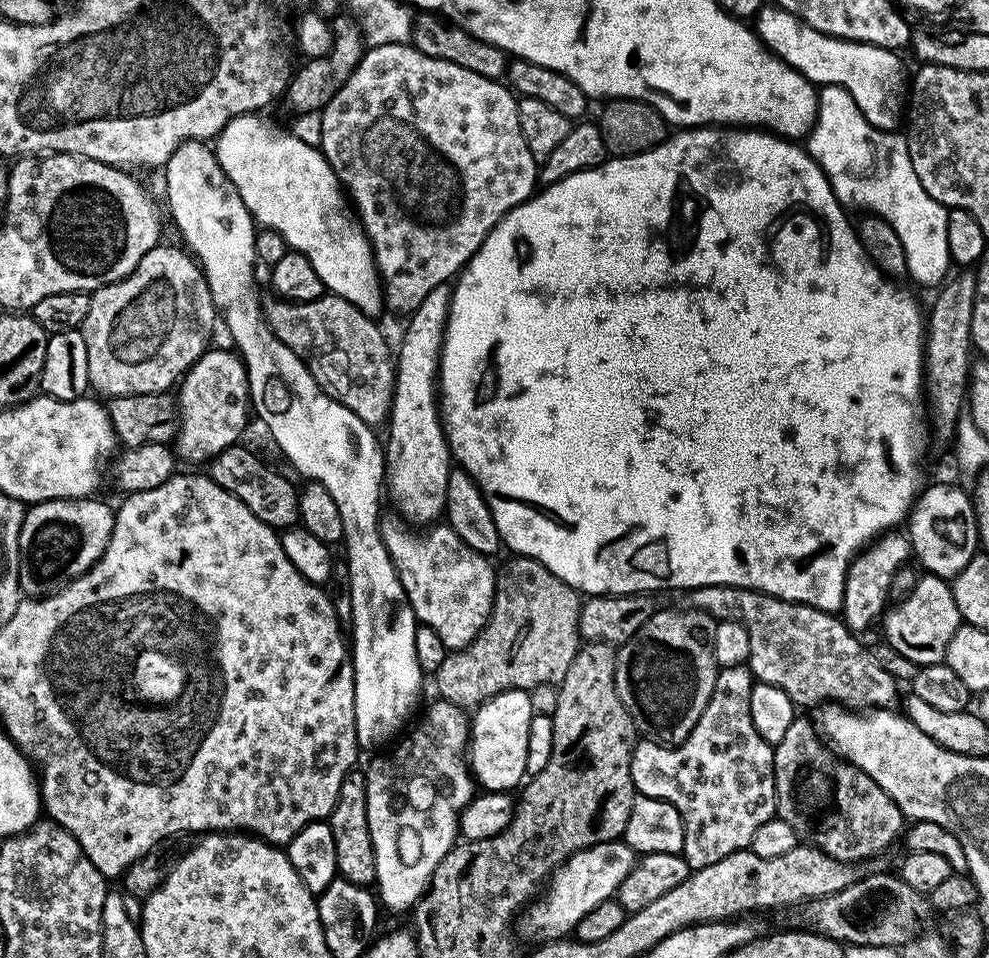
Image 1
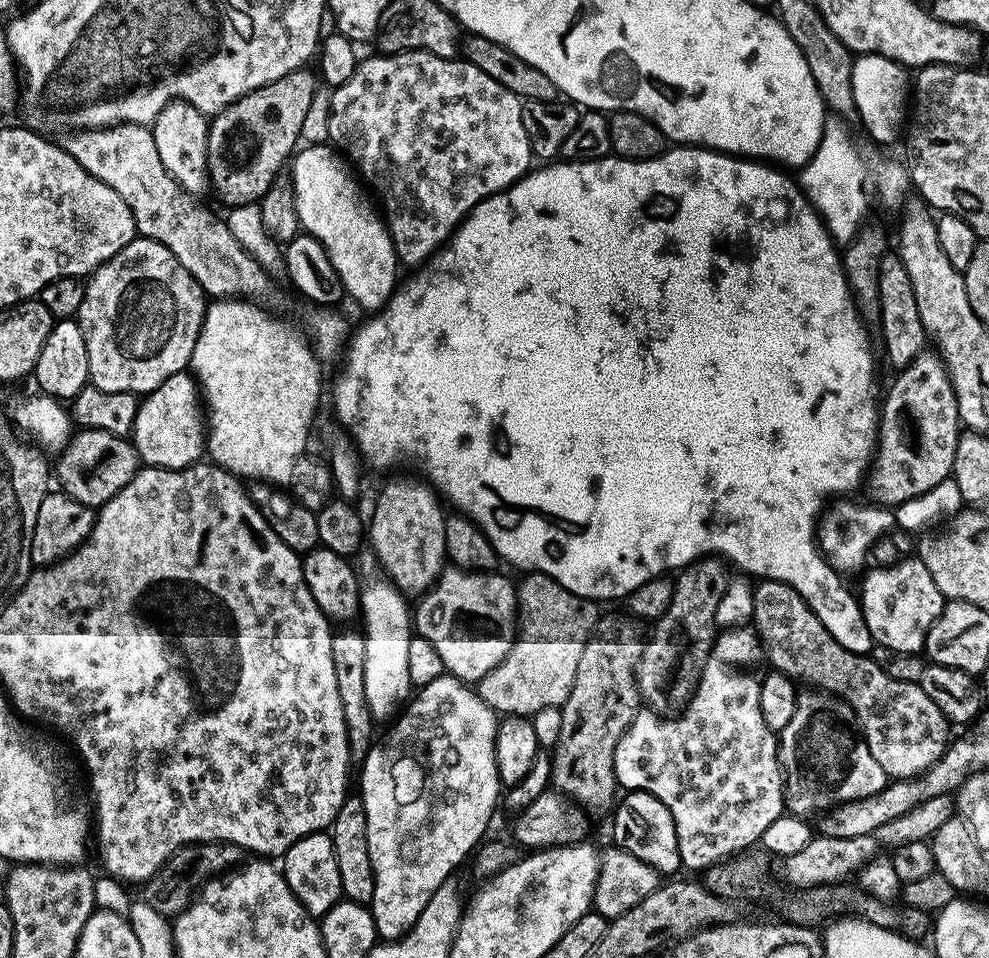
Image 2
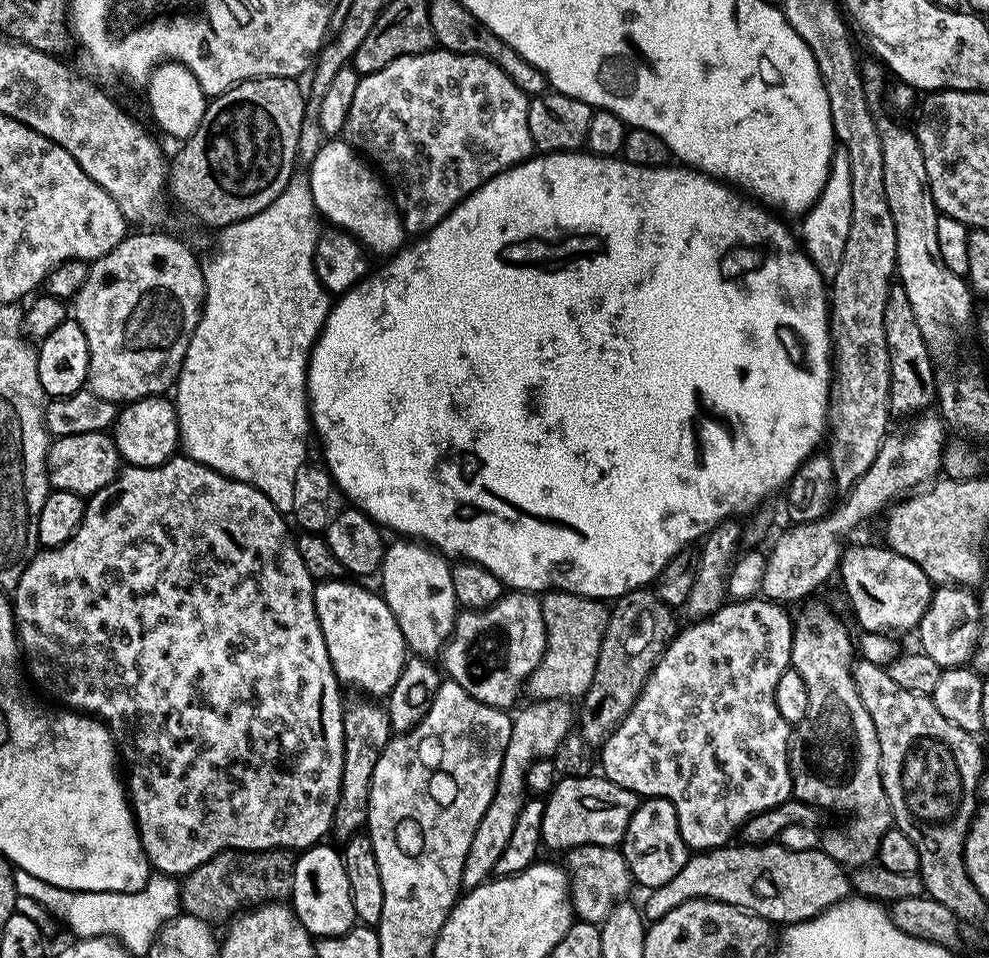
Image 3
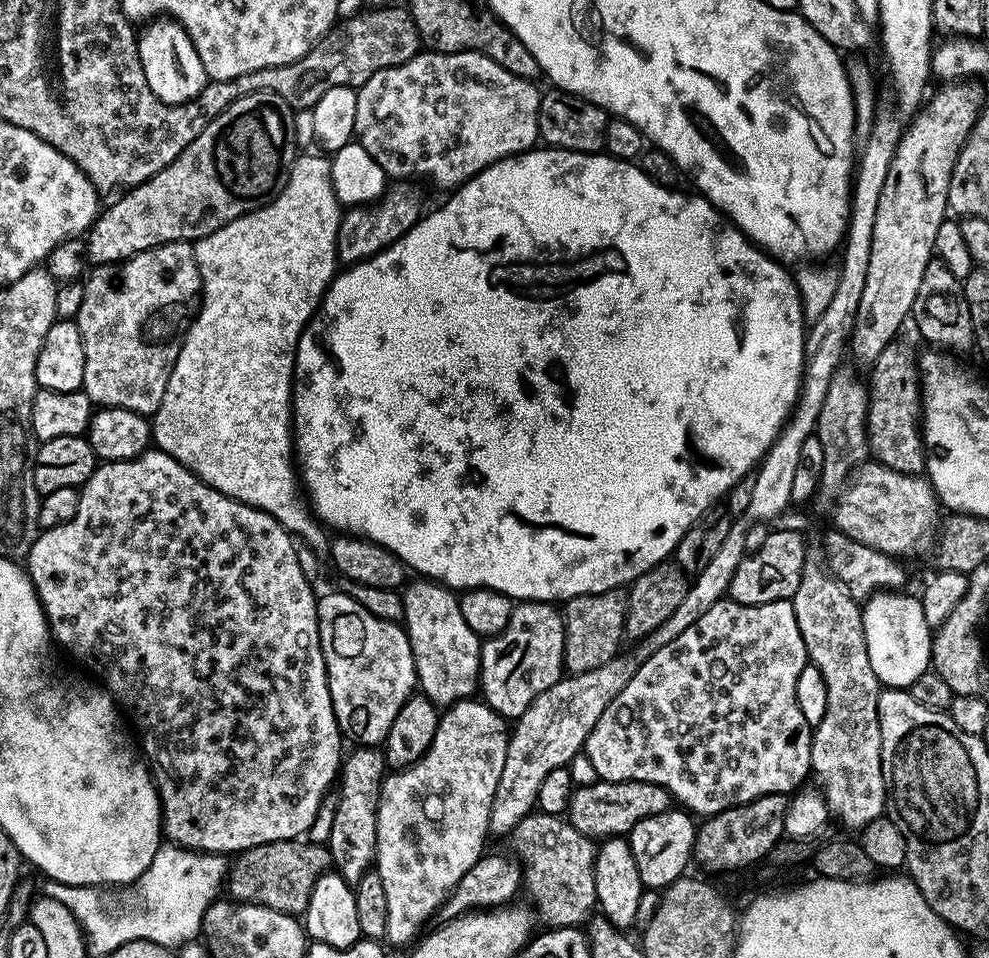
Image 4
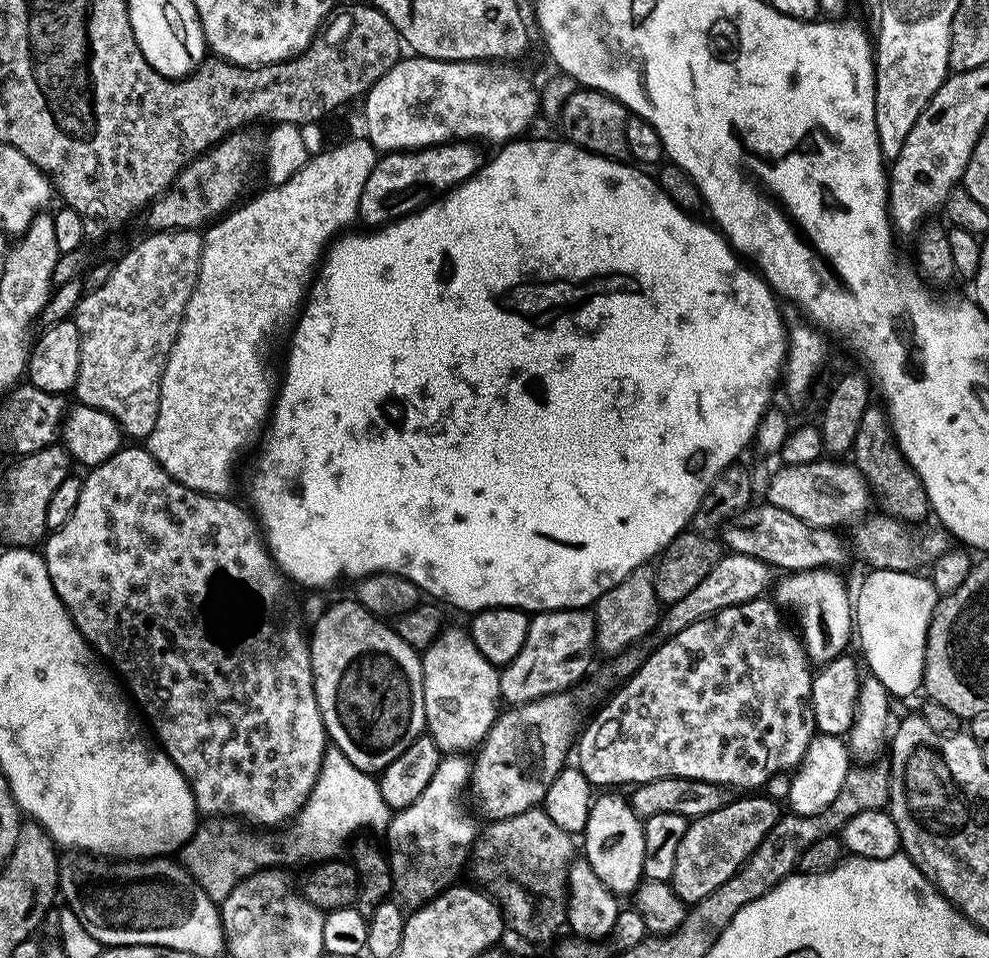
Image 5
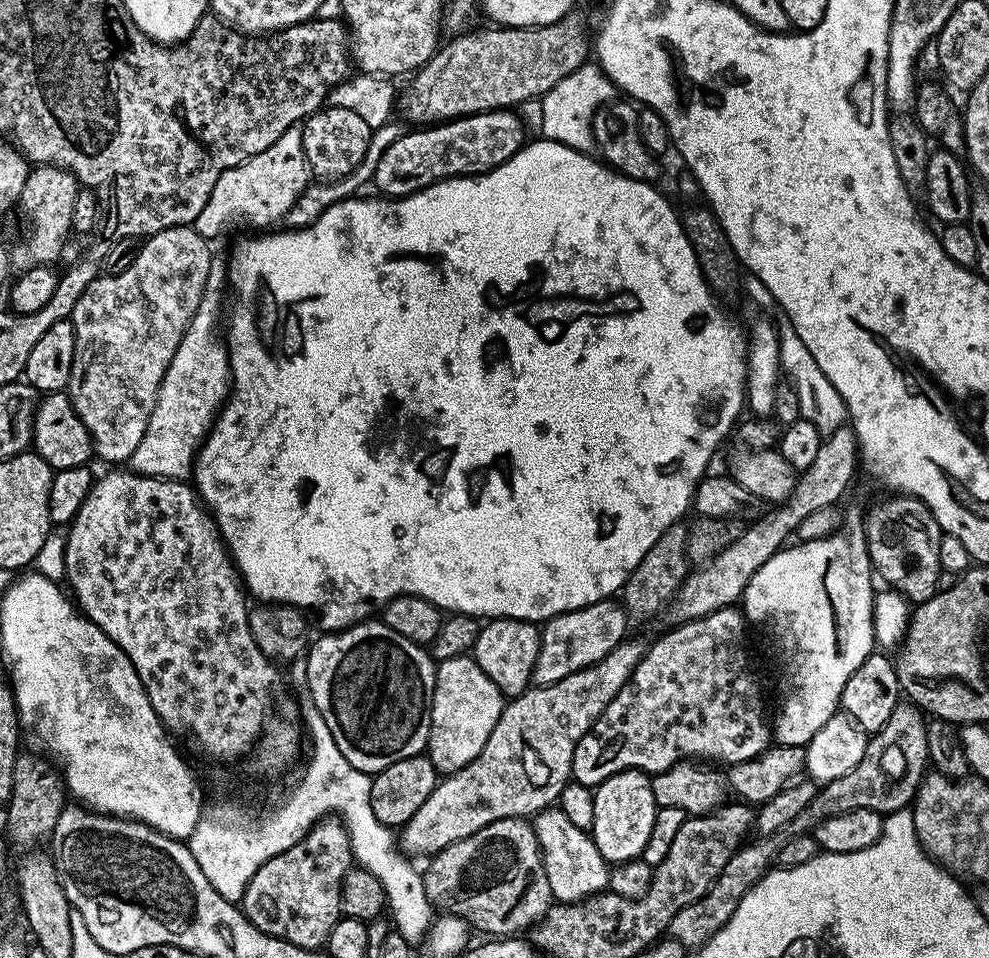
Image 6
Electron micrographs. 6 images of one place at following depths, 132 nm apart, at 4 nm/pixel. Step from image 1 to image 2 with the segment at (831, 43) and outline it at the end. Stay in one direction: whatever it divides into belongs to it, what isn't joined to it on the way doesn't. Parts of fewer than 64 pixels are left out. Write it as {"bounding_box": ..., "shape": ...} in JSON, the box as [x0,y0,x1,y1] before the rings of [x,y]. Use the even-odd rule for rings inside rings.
{"bounding_box":[852,55,910,144],"shape":[[[857,55],[852,62],[852,93],[856,103],[856,112],[861,122],[864,123],[870,139],[877,140],[880,144],[892,144],[899,136],[901,139],[902,129],[906,124],[906,109],[910,104],[910,76],[904,65],[895,64],[893,60],[885,56]]]}

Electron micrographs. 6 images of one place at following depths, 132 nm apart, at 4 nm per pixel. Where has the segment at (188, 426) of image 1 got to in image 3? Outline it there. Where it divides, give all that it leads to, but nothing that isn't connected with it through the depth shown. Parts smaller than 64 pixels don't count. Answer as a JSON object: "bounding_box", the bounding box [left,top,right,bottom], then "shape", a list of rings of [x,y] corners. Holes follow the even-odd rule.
{"bounding_box":[110,395,180,468],"shape":[[[167,395],[144,396],[125,403],[117,411],[116,423],[110,429],[112,441],[118,446],[120,459],[134,468],[162,466],[177,455],[180,448],[180,431],[175,403]]]}

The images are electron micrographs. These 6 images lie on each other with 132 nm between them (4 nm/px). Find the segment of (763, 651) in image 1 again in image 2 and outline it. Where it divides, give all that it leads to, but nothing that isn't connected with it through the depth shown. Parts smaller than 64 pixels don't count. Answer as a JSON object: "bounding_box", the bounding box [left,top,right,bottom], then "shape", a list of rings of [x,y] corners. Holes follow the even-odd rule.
{"bounding_box":[752,580,950,780],"shape":[[[760,580],[752,592],[754,631],[764,645],[767,663],[793,682],[805,680],[808,683],[805,685],[846,701],[856,711],[858,728],[864,741],[870,746],[870,754],[874,754],[878,766],[882,766],[887,776],[897,780],[911,780],[924,774],[920,772],[939,761],[950,740],[950,721],[944,717],[942,710],[938,710],[938,706],[934,706],[934,702],[930,702],[930,698],[926,698],[926,690],[922,690],[919,683],[911,684],[898,678],[890,678],[886,670],[873,662],[871,655],[859,656],[846,650],[846,646],[838,646],[826,626],[818,622],[814,610],[810,610],[808,603],[789,584],[784,584],[781,580]]]}

